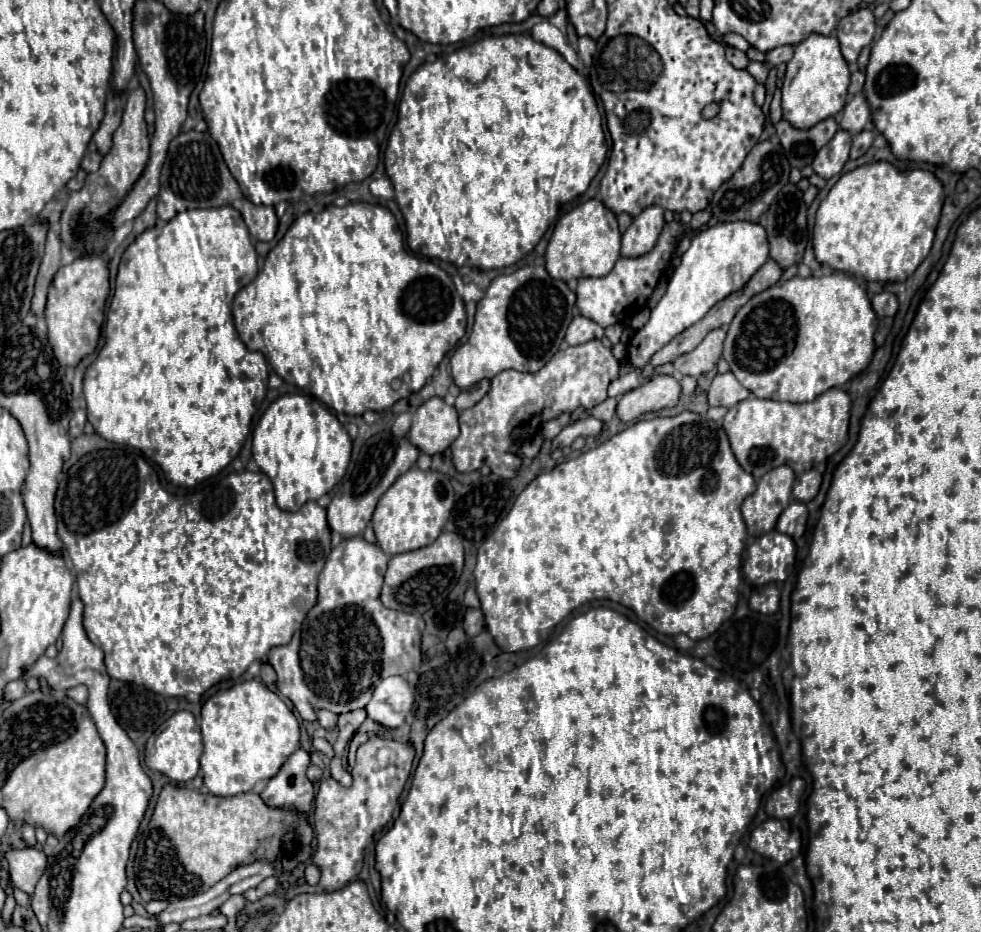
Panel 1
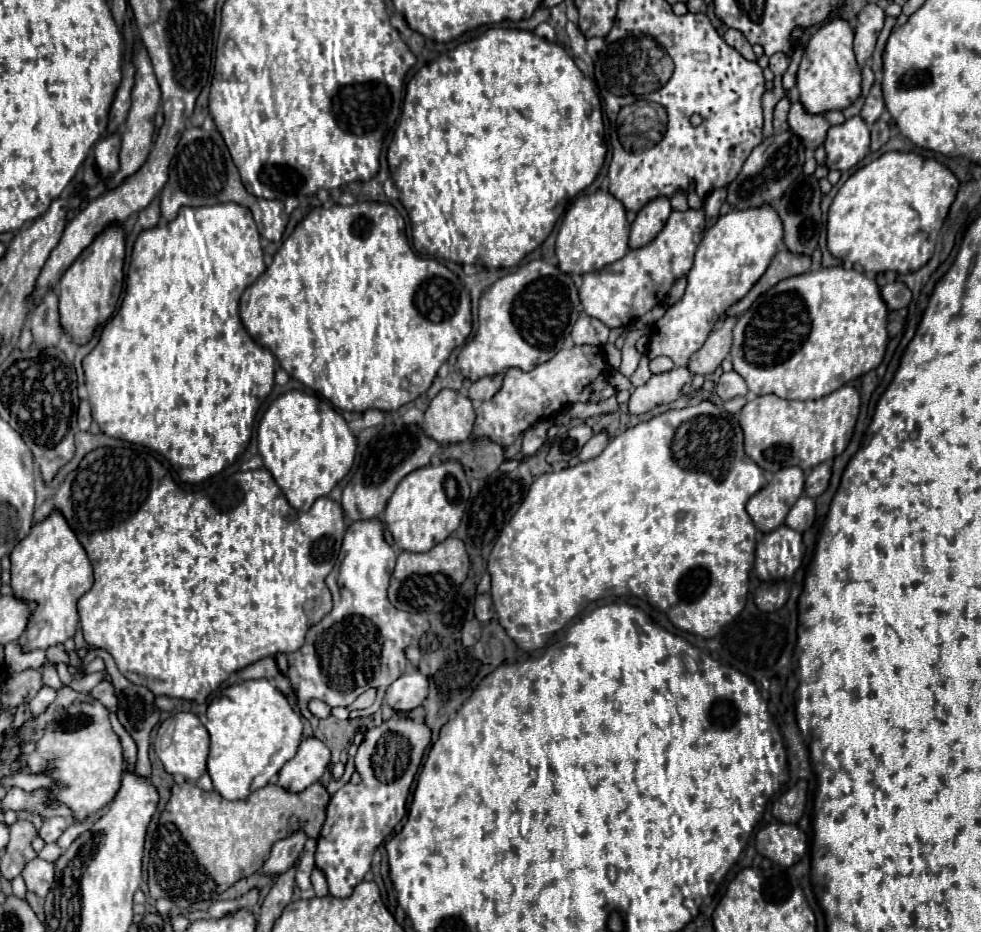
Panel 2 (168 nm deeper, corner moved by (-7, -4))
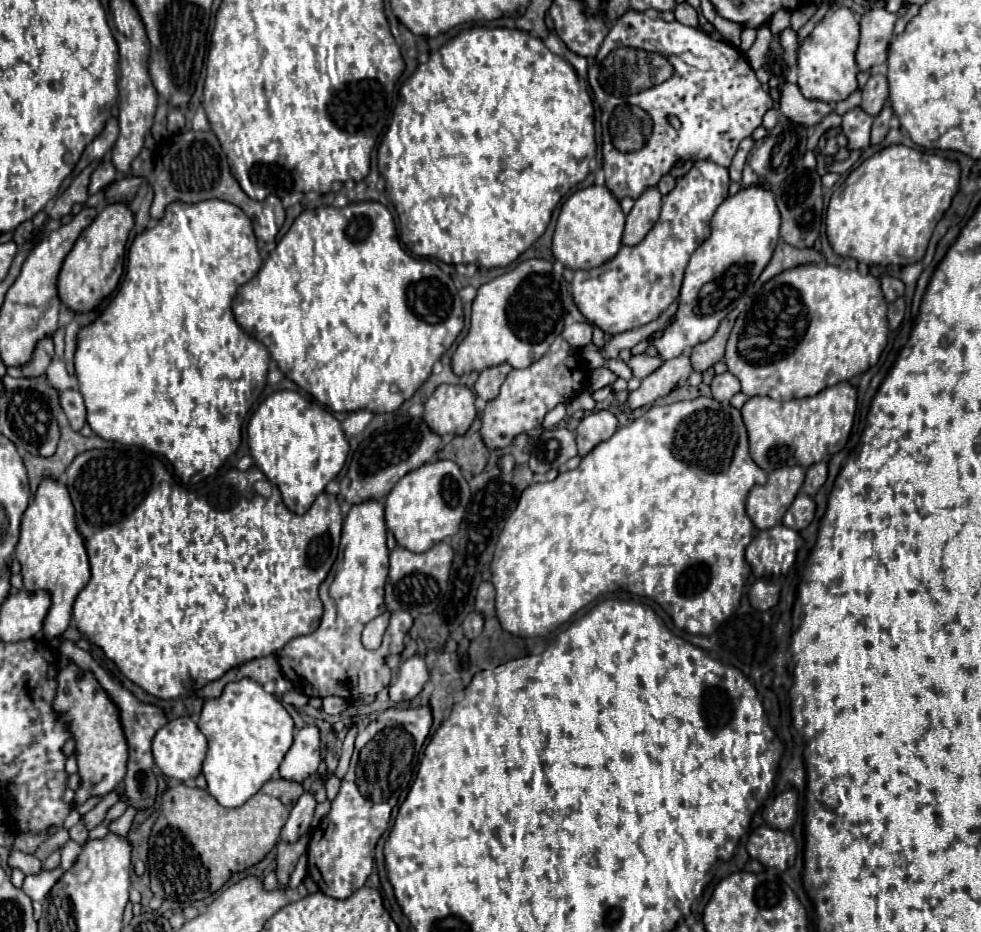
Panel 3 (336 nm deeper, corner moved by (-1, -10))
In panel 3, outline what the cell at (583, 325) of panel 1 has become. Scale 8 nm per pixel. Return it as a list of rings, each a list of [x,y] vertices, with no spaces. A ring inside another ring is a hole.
[[[573,323],[569,327],[563,329],[563,339],[575,347],[575,349],[583,349],[585,345],[591,343],[591,325],[589,323]]]

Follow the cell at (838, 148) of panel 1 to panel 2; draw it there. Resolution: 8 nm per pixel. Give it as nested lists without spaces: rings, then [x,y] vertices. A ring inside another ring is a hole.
[[[859,115],[831,127],[825,137],[829,169],[849,171],[869,153],[869,145],[869,125]]]

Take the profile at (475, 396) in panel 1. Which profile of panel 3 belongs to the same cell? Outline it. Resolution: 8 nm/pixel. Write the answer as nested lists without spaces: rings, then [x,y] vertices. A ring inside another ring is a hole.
[[[497,365],[493,369],[485,369],[479,373],[479,379],[475,381],[475,395],[483,401],[491,401],[497,397],[501,383],[505,381],[507,373],[511,371],[511,365]]]

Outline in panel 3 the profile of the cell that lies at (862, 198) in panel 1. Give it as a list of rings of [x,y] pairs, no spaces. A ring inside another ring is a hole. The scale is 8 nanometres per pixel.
[[[891,145],[867,161],[863,161],[851,175],[833,191],[827,207],[827,241],[831,249],[841,257],[851,257],[867,265],[913,265],[923,259],[931,233],[947,207],[959,185],[959,165],[947,161],[939,155],[921,153],[905,145]]]

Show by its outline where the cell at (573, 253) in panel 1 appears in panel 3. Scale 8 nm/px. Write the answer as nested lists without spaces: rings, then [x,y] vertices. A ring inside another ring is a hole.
[[[591,185],[587,189],[579,189],[561,207],[551,247],[553,255],[561,265],[573,271],[599,267],[619,253],[623,227],[625,215],[619,207],[619,201],[611,195],[607,187]]]

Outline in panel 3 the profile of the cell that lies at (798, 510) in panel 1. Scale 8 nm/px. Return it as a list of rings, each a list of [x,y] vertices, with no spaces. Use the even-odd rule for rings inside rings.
[[[799,493],[795,497],[793,505],[787,509],[787,513],[783,517],[783,525],[793,531],[801,531],[811,523],[813,513],[815,513],[815,501],[809,495]]]

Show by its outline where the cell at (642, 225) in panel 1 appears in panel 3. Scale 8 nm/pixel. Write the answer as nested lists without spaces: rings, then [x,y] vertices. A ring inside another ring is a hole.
[[[657,187],[647,189],[633,205],[627,215],[627,225],[623,231],[623,245],[637,245],[645,239],[649,229],[657,223],[661,213],[661,193]]]

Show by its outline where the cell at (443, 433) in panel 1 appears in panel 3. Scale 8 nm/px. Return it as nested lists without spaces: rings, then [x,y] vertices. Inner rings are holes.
[[[439,385],[425,403],[423,419],[441,437],[465,435],[475,419],[475,395],[465,385]]]

